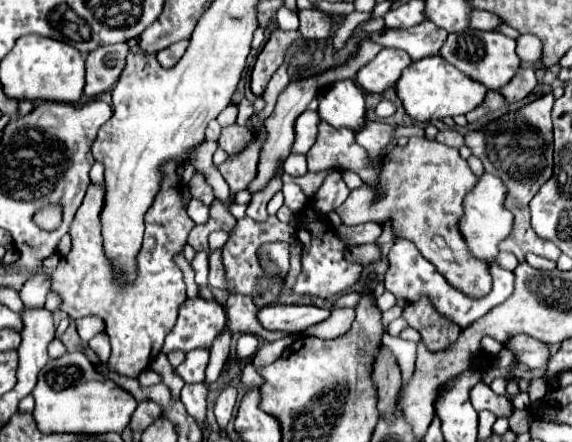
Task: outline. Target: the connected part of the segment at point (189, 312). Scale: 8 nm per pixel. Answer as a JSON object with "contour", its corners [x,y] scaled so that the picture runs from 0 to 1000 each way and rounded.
{"contour":[[[353,672],[325,676],[311,699],[311,722],[301,749],[290,758],[283,799],[297,794],[336,794],[343,785],[367,785],[374,758],[388,749],[395,726],[392,695],[381,681]]]}

